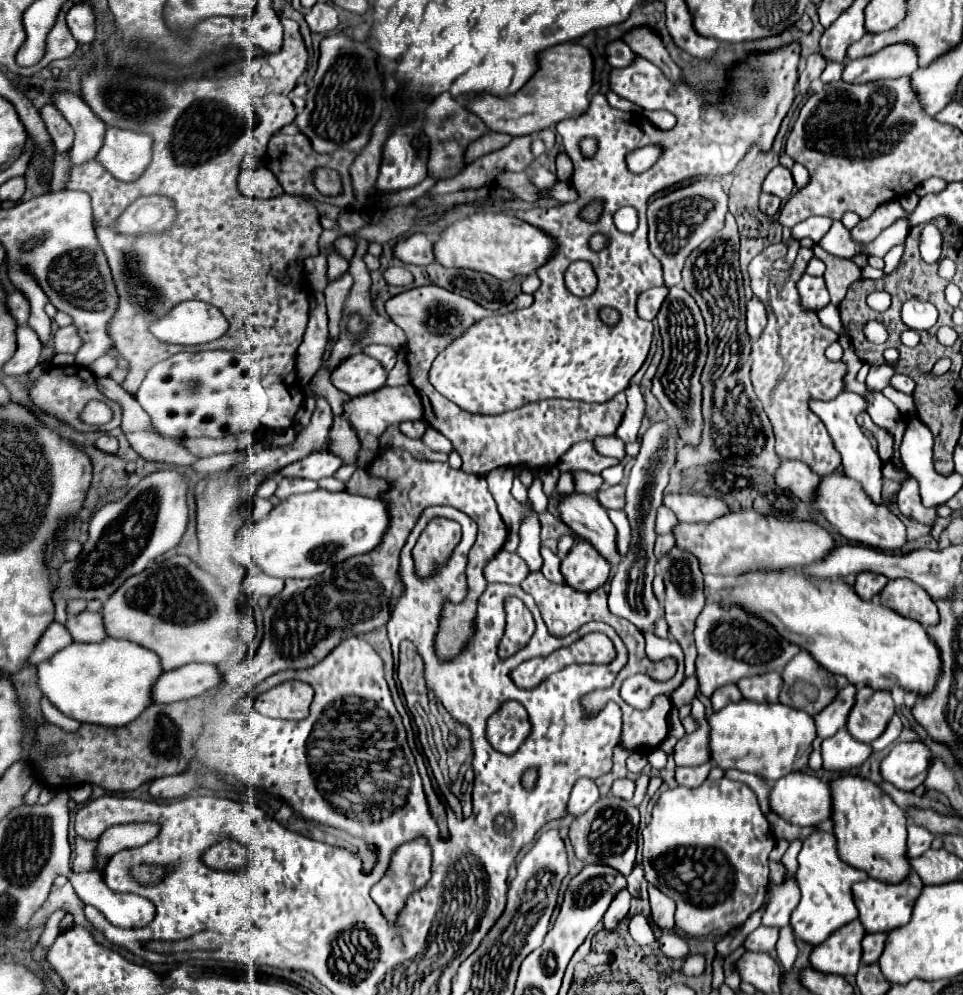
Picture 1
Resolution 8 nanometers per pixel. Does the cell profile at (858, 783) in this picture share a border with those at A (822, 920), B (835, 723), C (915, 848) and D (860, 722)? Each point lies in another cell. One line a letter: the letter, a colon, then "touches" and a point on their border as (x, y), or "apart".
A: touches (847, 862)
B: apart
C: touches (906, 842)
D: apart

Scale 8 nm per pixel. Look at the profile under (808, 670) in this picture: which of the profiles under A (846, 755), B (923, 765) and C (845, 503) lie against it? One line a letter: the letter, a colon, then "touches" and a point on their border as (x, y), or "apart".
A: apart
B: apart
C: apart

